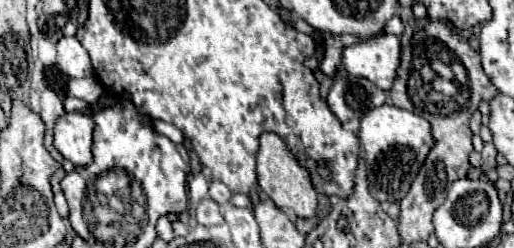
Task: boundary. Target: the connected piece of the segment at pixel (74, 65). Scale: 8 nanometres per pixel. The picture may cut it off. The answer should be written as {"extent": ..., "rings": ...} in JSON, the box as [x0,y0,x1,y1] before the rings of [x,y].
{"extent":[57,37,93,77],"rings":[[[63,37],[57,43],[57,67],[69,77],[91,77],[93,67],[85,47],[75,37]]]}

